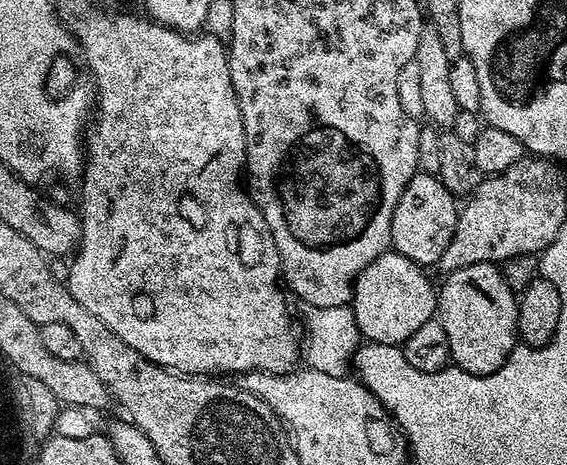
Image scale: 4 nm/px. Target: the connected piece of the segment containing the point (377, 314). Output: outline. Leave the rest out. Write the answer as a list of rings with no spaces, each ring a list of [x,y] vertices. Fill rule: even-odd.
[[[387,249],[364,269],[364,273],[360,273],[354,283],[352,306],[363,340],[393,347],[404,345],[424,321],[435,318],[438,309],[436,287],[422,271],[425,270],[408,257]]]

